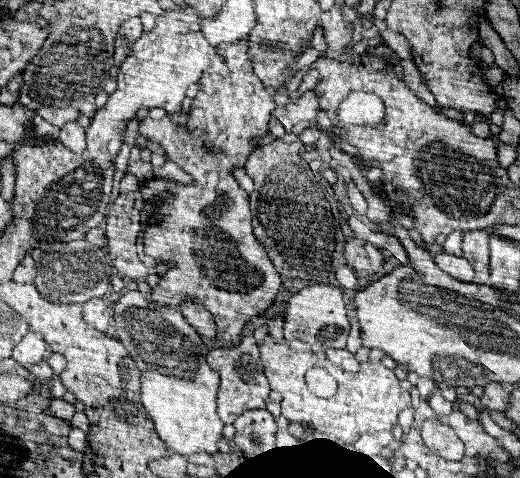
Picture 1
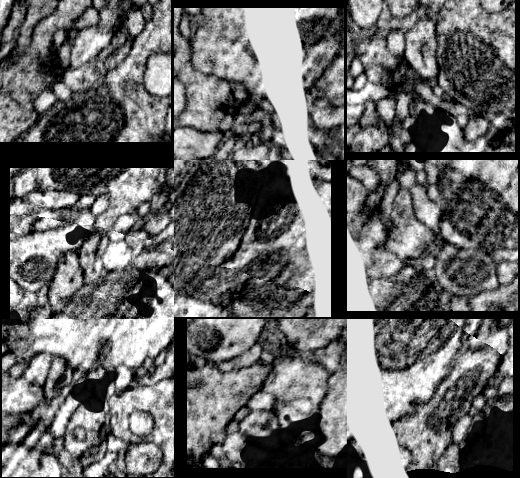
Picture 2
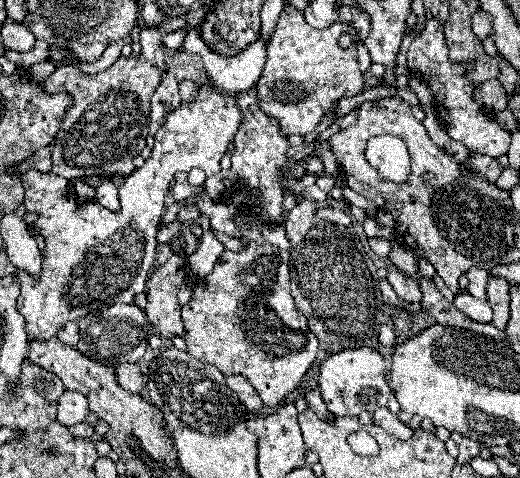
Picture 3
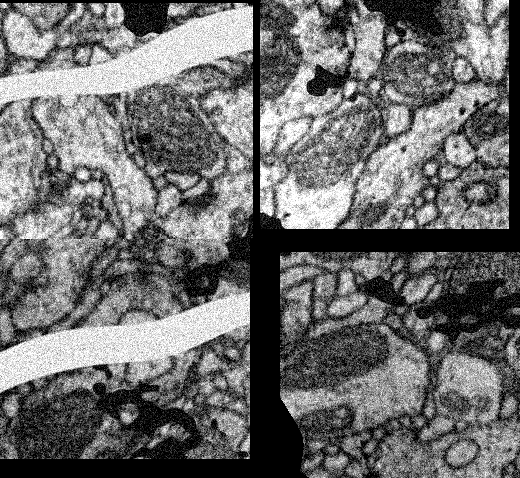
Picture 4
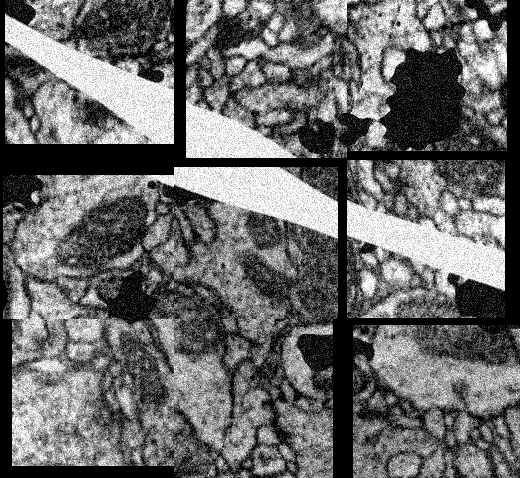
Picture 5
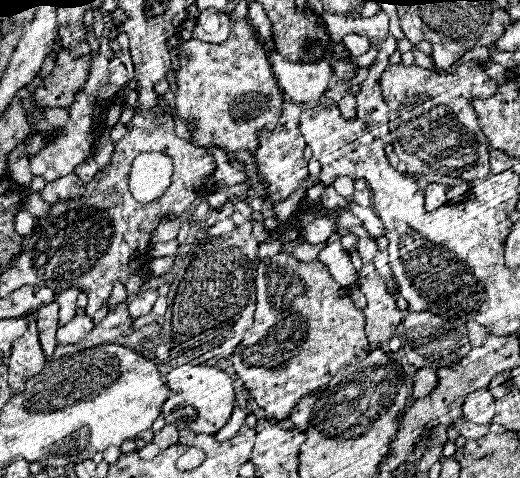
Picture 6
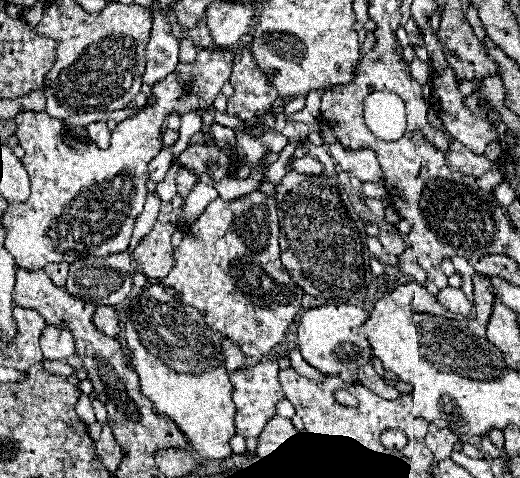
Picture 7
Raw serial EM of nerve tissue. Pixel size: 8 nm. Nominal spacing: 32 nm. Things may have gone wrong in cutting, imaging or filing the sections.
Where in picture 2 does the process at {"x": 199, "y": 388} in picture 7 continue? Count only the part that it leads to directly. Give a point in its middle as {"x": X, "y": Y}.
{"x": 406, "y": 356}

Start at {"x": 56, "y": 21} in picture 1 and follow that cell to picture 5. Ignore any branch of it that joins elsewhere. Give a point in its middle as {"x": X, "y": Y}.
{"x": 128, "y": 0}

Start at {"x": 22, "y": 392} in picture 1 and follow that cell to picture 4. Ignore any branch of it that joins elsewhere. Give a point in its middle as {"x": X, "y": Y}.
{"x": 478, "y": 192}

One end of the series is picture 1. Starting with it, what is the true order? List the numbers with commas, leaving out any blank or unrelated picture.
1, 4, 3, 6, 7, 2, 5

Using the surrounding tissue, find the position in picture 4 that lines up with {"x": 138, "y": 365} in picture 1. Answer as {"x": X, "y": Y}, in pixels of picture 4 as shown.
{"x": 354, "y": 174}

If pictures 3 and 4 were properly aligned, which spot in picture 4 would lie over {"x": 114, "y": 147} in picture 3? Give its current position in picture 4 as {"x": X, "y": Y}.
{"x": 164, "y": 146}

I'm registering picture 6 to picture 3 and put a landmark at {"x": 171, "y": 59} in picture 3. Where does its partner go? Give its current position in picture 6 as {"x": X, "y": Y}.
{"x": 364, "y": 66}

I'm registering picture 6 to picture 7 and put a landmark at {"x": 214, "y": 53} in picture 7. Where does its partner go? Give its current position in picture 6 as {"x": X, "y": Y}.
{"x": 320, "y": 114}

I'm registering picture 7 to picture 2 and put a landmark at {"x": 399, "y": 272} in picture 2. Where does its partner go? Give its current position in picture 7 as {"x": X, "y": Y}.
{"x": 164, "y": 289}

